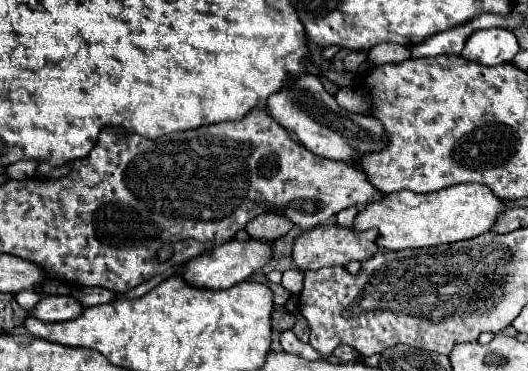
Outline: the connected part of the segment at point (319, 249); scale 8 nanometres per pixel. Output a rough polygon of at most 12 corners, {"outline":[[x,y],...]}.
{"outline":[[316,226],[294,240],[306,270],[364,262],[376,254],[376,228]]}

